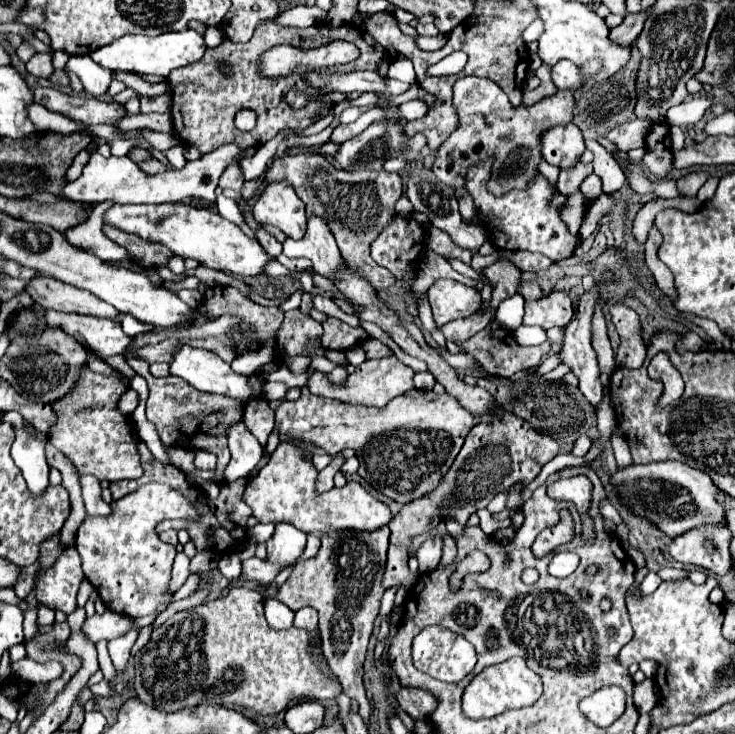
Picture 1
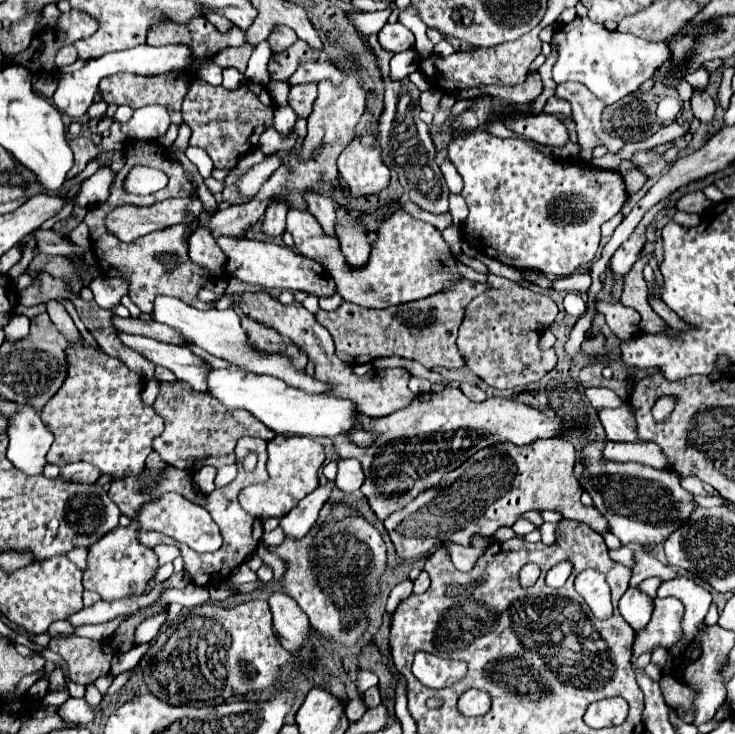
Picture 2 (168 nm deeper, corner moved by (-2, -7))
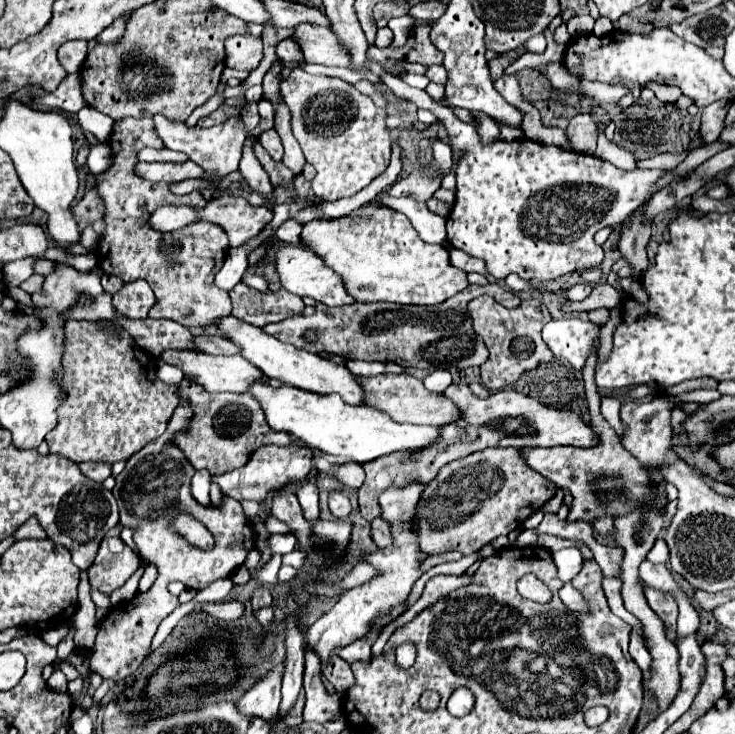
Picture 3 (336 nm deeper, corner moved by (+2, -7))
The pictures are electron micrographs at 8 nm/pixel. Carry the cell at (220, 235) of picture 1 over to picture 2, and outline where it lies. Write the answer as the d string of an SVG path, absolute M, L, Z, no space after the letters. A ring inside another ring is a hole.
M215 237L215 243L221 247L221 251L227 259L225 273L243 283L257 285L265 291L289 289L289 291L313 293L317 297L327 297L337 291L333 279L325 273L325 269L317 261L295 253L291 247L283 247L273 241L247 239L247 237Z

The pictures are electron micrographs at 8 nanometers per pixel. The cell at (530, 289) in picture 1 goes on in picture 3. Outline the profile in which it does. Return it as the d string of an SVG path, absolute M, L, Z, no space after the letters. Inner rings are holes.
M481 295L469 303L469 311L473 317L475 333L483 337L491 355L489 361L481 365L483 385L491 391L499 391L519 379L521 373L539 367L541 363L549 363L553 359L553 351L541 339L541 329L551 321L549 311L537 299L521 301L517 309L505 309L493 297Z

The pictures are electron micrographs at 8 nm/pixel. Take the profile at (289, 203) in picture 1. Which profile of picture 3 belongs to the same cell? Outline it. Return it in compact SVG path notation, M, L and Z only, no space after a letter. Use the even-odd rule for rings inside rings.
M363 205L361 209L355 209L353 213L341 219L311 221L303 225L301 243L303 247L313 249L317 255L321 255L323 261L343 277L347 291L359 303L393 301L393 303L405 303L405 305L439 305L441 301L453 297L455 293L463 291L469 285L467 273L449 265L445 247L425 243L403 213L393 211L385 205L379 205L379 207Z

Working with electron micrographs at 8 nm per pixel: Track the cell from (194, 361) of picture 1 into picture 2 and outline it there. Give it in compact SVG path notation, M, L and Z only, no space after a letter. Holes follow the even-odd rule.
M211 367L207 377L207 395L217 397L223 407L227 409L245 409L253 413L261 423L265 423L275 433L293 433L293 435L313 435L313 437L335 437L339 433L349 433L349 439L359 445L367 447L373 443L375 435L365 431L361 425L357 425L355 415L357 409L351 401L331 397L325 393L305 393L295 387L285 385L281 379L271 375L255 375L247 373L235 367L227 369L215 369ZM357 425L357 429L353 429Z

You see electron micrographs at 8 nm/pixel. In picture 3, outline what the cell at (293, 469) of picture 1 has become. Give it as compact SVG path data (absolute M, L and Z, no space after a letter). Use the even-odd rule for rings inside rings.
M295 443L289 447L265 445L251 455L247 465L233 469L229 473L223 473L223 475L213 475L213 481L219 485L221 493L231 499L237 499L237 501L255 499L261 503L269 493L275 493L277 489L289 483L303 483L307 475L311 473L311 469L313 469L313 453L309 447L301 447Z

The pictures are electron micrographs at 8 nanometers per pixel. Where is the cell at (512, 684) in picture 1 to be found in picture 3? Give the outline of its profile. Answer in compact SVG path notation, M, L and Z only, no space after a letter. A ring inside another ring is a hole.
M457 689L449 701L447 701L447 709L451 715L457 715L457 717L463 717L471 711L473 707L473 695L469 689Z

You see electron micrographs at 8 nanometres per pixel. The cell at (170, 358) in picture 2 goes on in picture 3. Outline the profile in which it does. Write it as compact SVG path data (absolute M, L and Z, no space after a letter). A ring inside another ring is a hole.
M167 349L167 351L163 351L161 359L181 367L187 377L191 377L195 383L203 385L209 393L221 393L221 391L249 393L249 385L253 385L253 381L269 381L269 377L265 377L261 373L261 369L257 369L255 365L249 365L249 361L245 361L245 357L241 357L241 355L235 355L235 357L219 355L219 357L215 357L215 355L207 355L207 353L171 351L171 349Z

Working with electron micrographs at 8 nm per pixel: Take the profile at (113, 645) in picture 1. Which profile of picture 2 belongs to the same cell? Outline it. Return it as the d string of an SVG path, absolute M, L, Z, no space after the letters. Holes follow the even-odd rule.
M165 607L161 613L145 619L145 621L141 621L141 623L137 625L135 635L133 635L133 637L135 637L135 639L133 639L133 641L135 641L135 647L137 647L137 645L143 645L143 643L149 643L151 639L157 637L161 625L163 625L165 619L167 619L167 613L169 613L169 609Z

